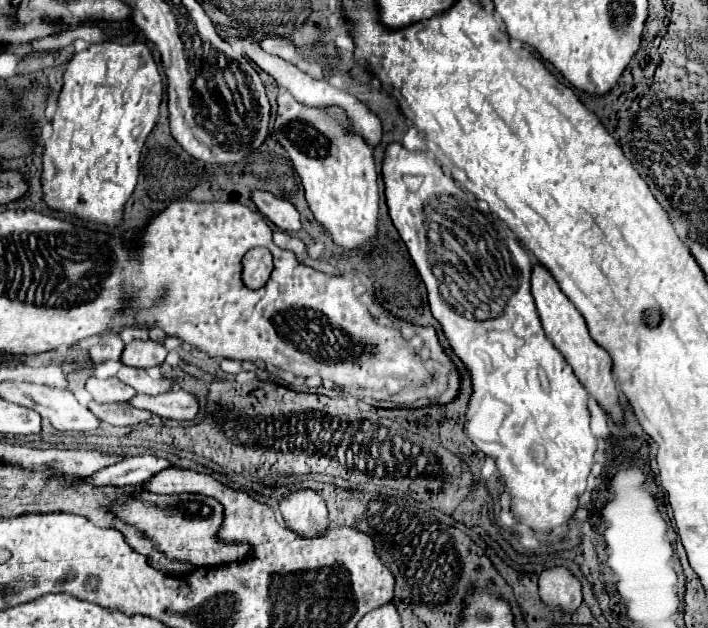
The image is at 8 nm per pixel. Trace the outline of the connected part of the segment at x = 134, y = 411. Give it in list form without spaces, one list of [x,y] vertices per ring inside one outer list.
[[[89,404],[89,410],[103,422],[109,422],[113,426],[135,426],[139,422],[147,422],[151,418],[151,412],[139,410],[133,406],[121,406],[121,404]]]

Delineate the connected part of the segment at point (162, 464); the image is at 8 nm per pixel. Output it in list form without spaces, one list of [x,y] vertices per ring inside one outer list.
[[[139,456],[139,458],[125,458],[117,464],[105,466],[99,472],[87,476],[87,484],[95,488],[121,488],[121,486],[133,486],[141,484],[147,478],[151,478],[155,472],[169,468],[169,462],[155,456]]]

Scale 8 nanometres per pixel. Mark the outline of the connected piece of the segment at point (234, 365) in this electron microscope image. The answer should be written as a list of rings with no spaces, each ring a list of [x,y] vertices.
[[[223,358],[219,364],[221,364],[221,370],[225,370],[229,374],[239,374],[241,370],[259,372],[259,368],[253,362],[245,362],[245,360],[229,360],[229,358]]]

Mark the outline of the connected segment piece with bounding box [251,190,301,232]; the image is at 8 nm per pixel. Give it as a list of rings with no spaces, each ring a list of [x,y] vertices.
[[[253,190],[251,200],[257,206],[257,210],[265,218],[269,218],[277,228],[287,230],[287,232],[301,230],[299,212],[295,210],[295,206],[291,202],[287,202],[283,198],[277,198],[271,192],[263,192],[263,190]]]

